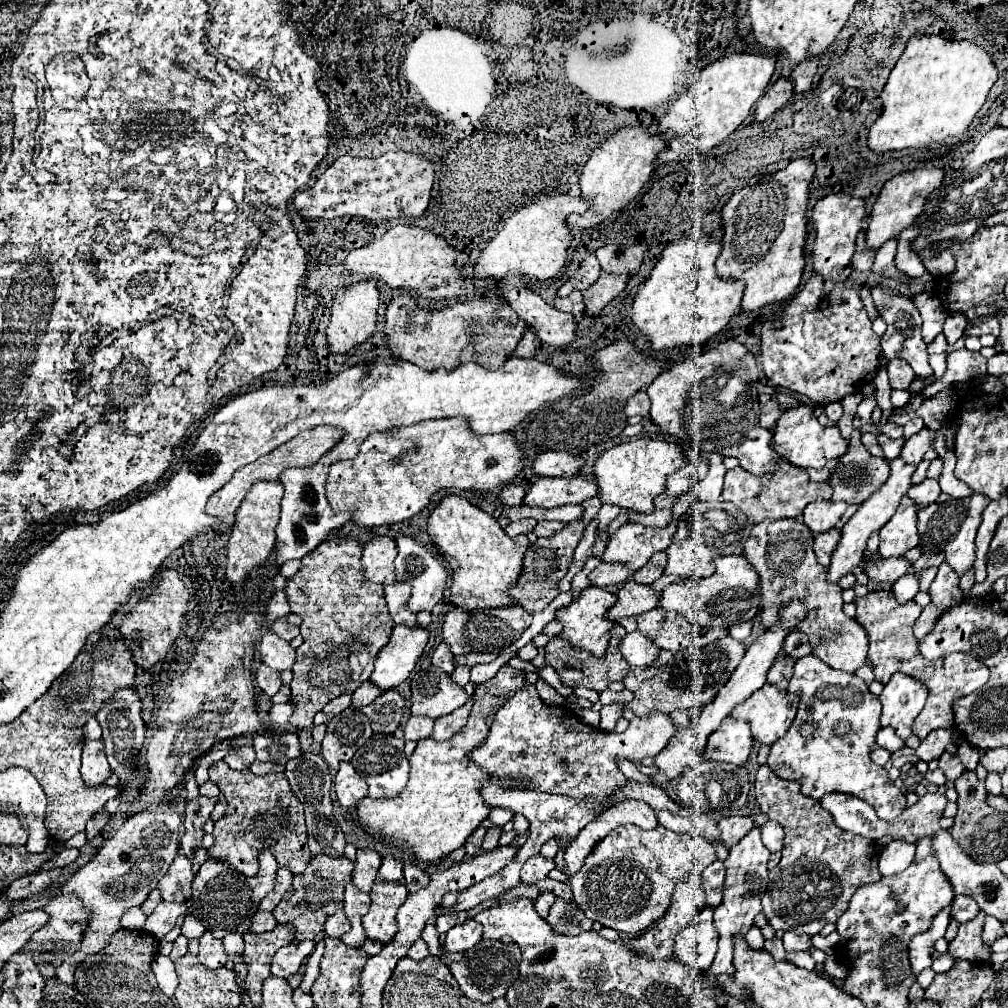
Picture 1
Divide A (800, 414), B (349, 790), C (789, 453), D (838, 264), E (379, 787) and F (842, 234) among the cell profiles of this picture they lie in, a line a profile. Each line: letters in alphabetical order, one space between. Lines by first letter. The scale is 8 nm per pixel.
A C
B
D F
E

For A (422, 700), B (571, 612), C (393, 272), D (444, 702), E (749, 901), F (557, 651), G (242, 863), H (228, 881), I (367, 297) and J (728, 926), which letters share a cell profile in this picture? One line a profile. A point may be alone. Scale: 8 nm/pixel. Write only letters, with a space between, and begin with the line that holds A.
A D
B
C
E J
F
G
H
I

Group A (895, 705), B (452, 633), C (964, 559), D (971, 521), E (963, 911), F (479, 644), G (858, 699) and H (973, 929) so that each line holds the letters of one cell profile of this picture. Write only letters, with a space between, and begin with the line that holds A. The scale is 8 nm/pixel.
A
B F
C D
E
G
H

